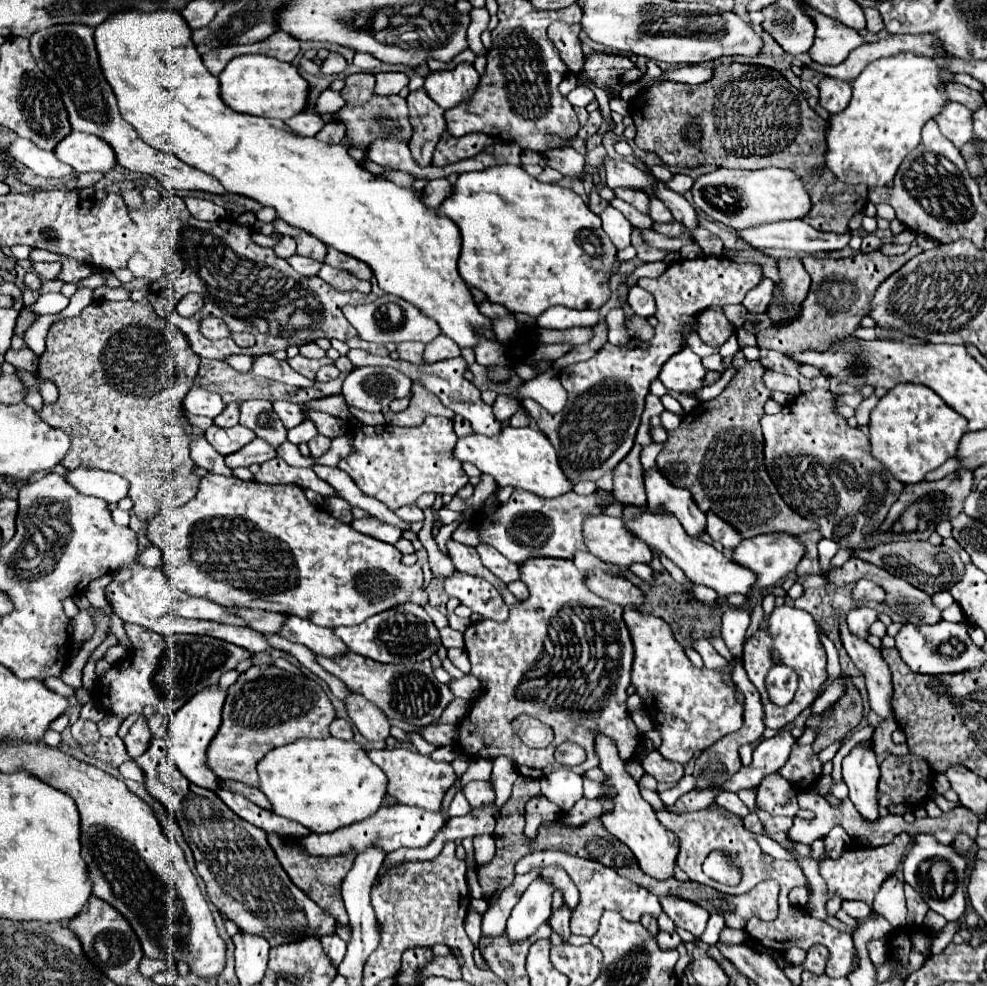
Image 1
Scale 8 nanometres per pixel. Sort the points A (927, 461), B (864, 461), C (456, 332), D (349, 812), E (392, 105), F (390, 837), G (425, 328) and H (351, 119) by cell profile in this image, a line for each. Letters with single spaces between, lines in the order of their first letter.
A
B
C
D
E H
F
G

